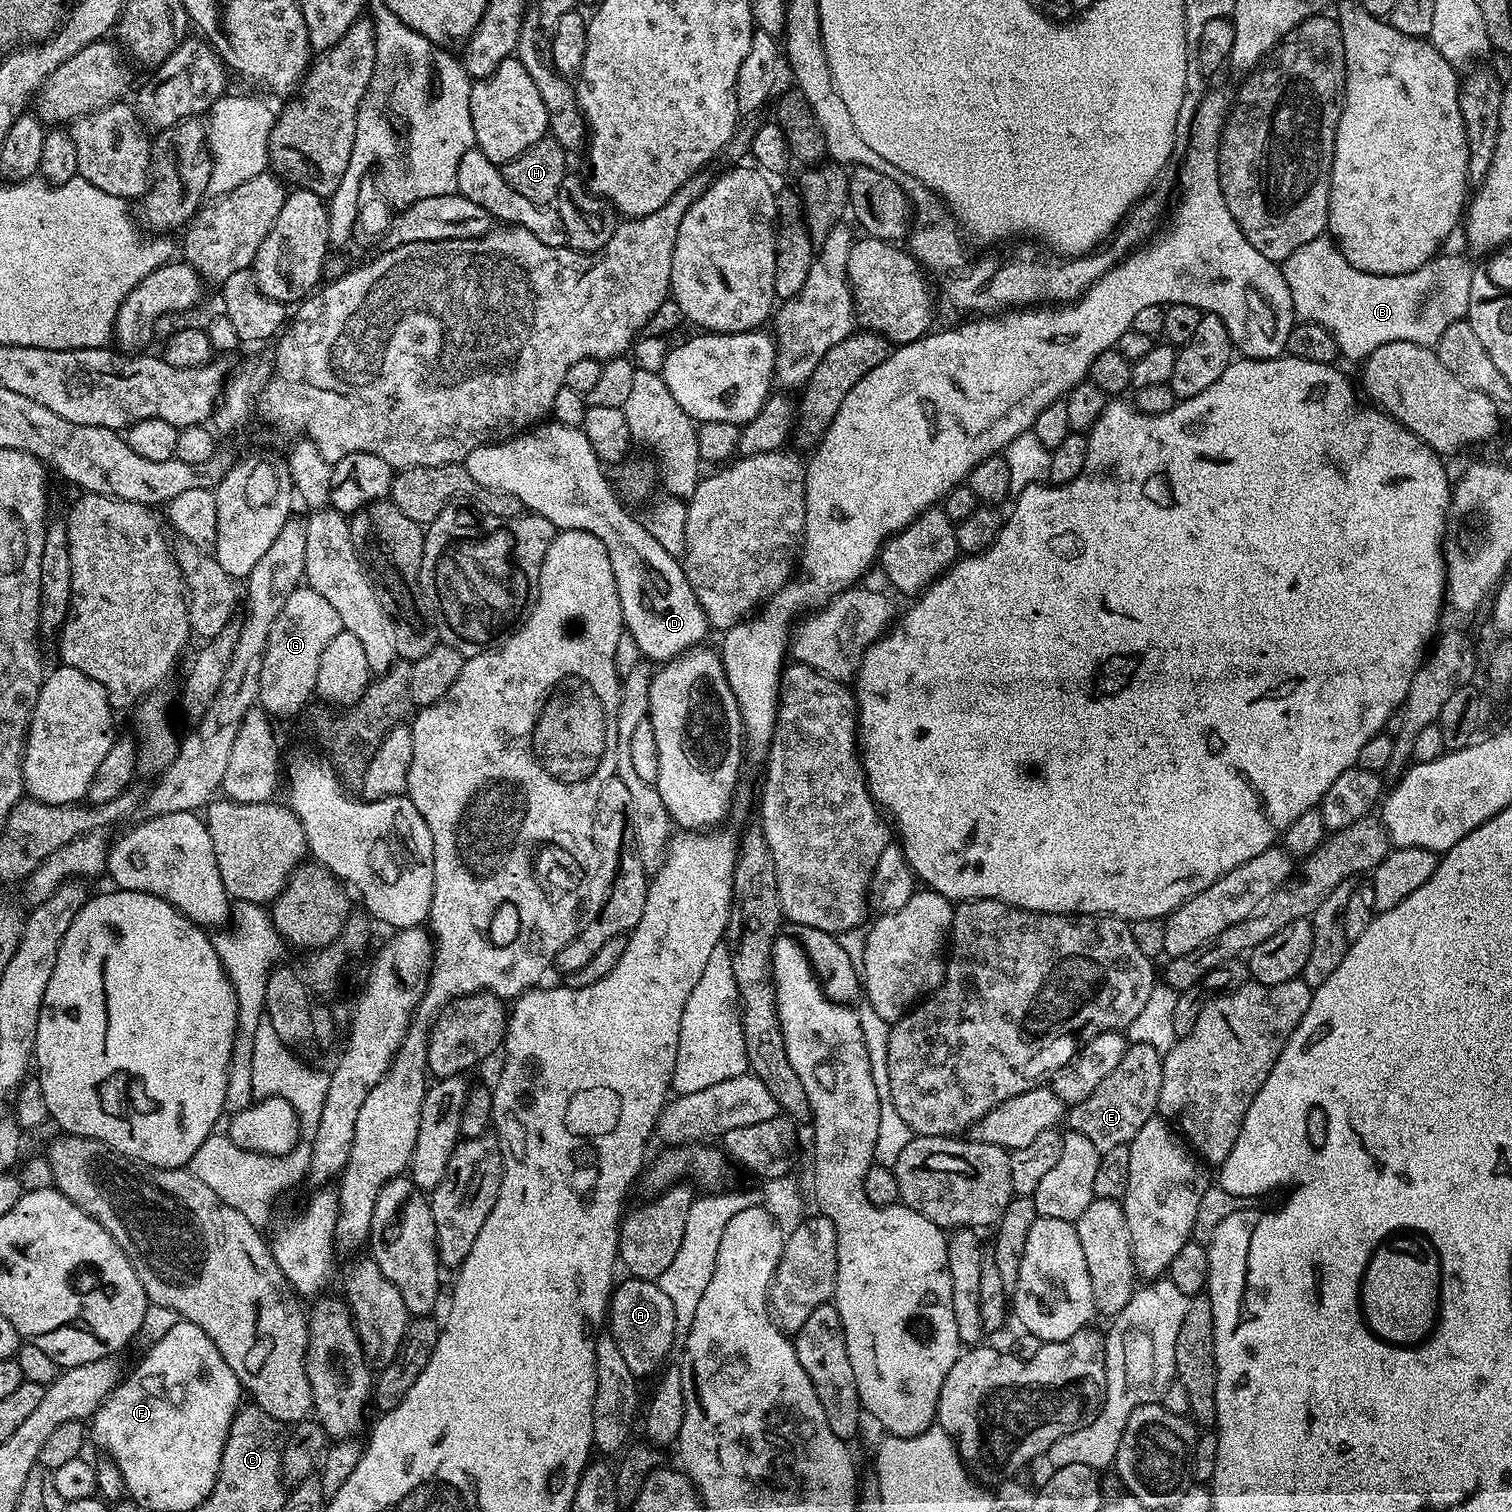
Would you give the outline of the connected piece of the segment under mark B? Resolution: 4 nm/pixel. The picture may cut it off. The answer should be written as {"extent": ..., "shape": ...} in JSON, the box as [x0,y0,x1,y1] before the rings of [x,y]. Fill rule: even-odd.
{"extent":[1282,238,1473,362],"shape":[[[1321,238],[1306,242],[1294,254],[1283,261],[1282,274],[1288,283],[1288,295],[1297,317],[1310,324],[1321,324],[1338,342],[1340,356],[1349,356],[1352,360],[1363,362],[1378,346],[1386,342],[1414,342],[1425,346],[1434,346],[1450,322],[1467,317],[1472,285],[1473,265],[1470,266],[1460,256],[1437,254],[1418,270],[1398,274],[1397,276],[1379,276],[1358,270],[1346,262],[1339,247],[1331,239]]]}

